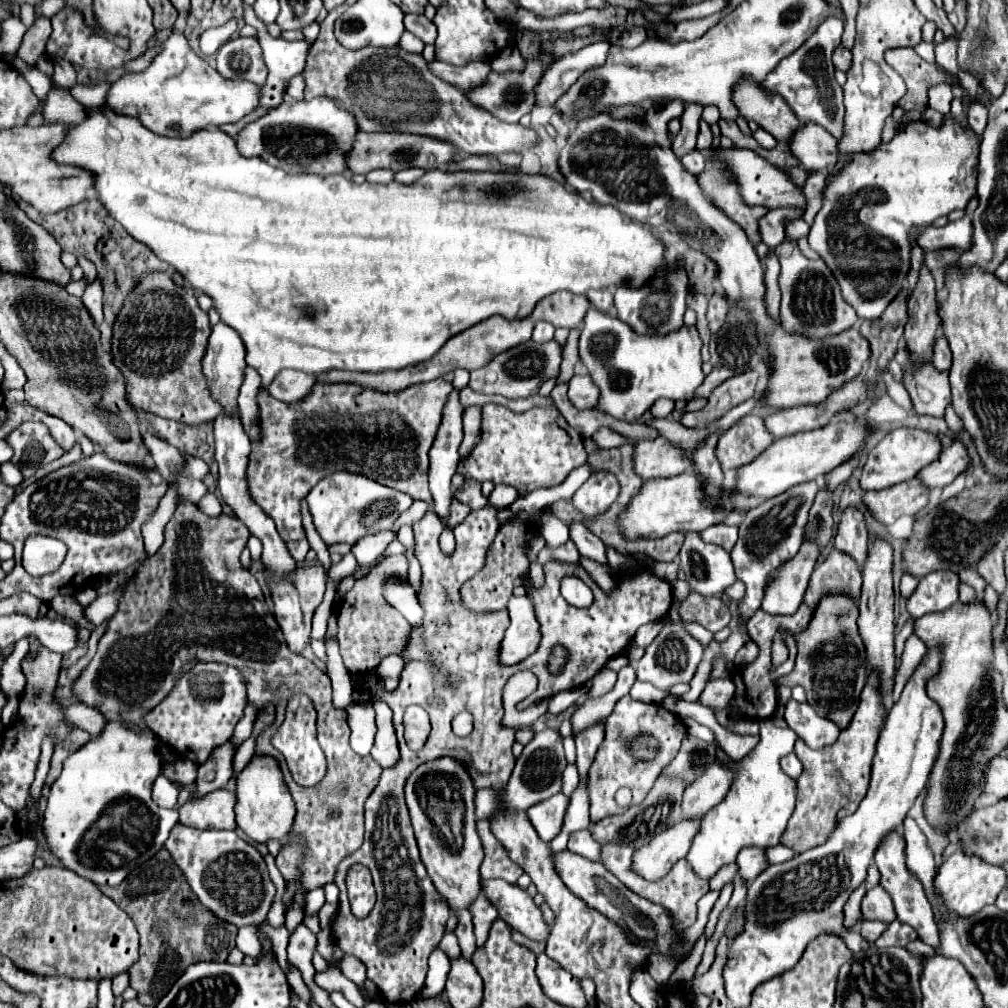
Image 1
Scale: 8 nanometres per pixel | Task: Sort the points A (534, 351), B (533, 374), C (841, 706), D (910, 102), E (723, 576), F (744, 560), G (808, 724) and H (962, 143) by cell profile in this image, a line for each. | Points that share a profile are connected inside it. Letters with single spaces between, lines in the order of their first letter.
A B
C
D
E
F
G
H

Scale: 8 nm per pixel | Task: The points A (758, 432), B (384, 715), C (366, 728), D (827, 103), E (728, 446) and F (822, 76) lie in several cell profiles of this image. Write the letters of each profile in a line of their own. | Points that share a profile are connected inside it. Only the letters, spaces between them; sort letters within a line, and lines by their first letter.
A E
B
C
D F

